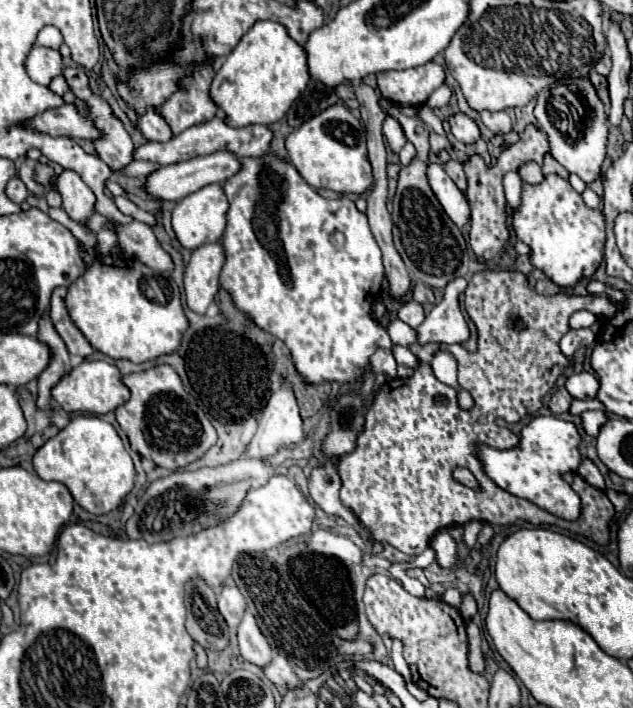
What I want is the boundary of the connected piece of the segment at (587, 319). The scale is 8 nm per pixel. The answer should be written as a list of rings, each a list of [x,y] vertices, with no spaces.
[[[580,310],[580,312],[576,312],[574,316],[570,316],[570,326],[572,326],[574,330],[578,330],[578,328],[586,328],[586,326],[592,326],[594,322],[596,322],[596,316],[590,314],[590,312],[586,312],[586,310]]]

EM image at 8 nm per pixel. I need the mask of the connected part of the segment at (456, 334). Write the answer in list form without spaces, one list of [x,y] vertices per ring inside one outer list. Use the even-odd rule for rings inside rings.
[[[458,278],[454,280],[454,292],[444,292],[444,298],[440,304],[432,308],[432,312],[424,318],[424,322],[416,328],[418,332],[418,344],[462,344],[468,340],[470,332],[466,326],[466,320],[458,306],[458,296],[466,290],[466,280]]]

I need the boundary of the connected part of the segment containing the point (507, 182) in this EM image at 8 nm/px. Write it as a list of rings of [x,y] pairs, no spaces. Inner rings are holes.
[[[510,170],[506,172],[504,180],[502,180],[502,186],[504,186],[504,194],[506,194],[506,200],[508,200],[508,206],[512,210],[516,210],[520,206],[520,176],[516,170]]]

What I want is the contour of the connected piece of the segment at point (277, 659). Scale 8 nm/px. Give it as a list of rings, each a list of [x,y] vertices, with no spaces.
[[[274,656],[274,660],[264,668],[266,678],[270,678],[278,688],[290,690],[290,688],[298,688],[298,684],[302,684],[302,680],[294,674],[290,662],[284,656]]]

